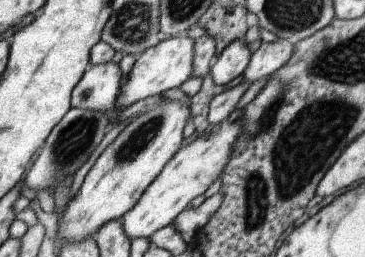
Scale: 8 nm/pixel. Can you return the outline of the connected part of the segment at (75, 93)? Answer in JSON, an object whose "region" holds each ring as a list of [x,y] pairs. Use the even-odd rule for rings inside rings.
{"region":[[[113,61],[105,62],[105,64],[89,65],[87,72],[81,76],[79,84],[71,90],[71,106],[107,115],[113,110],[115,97],[117,96],[121,81],[122,77],[119,66]]]}

